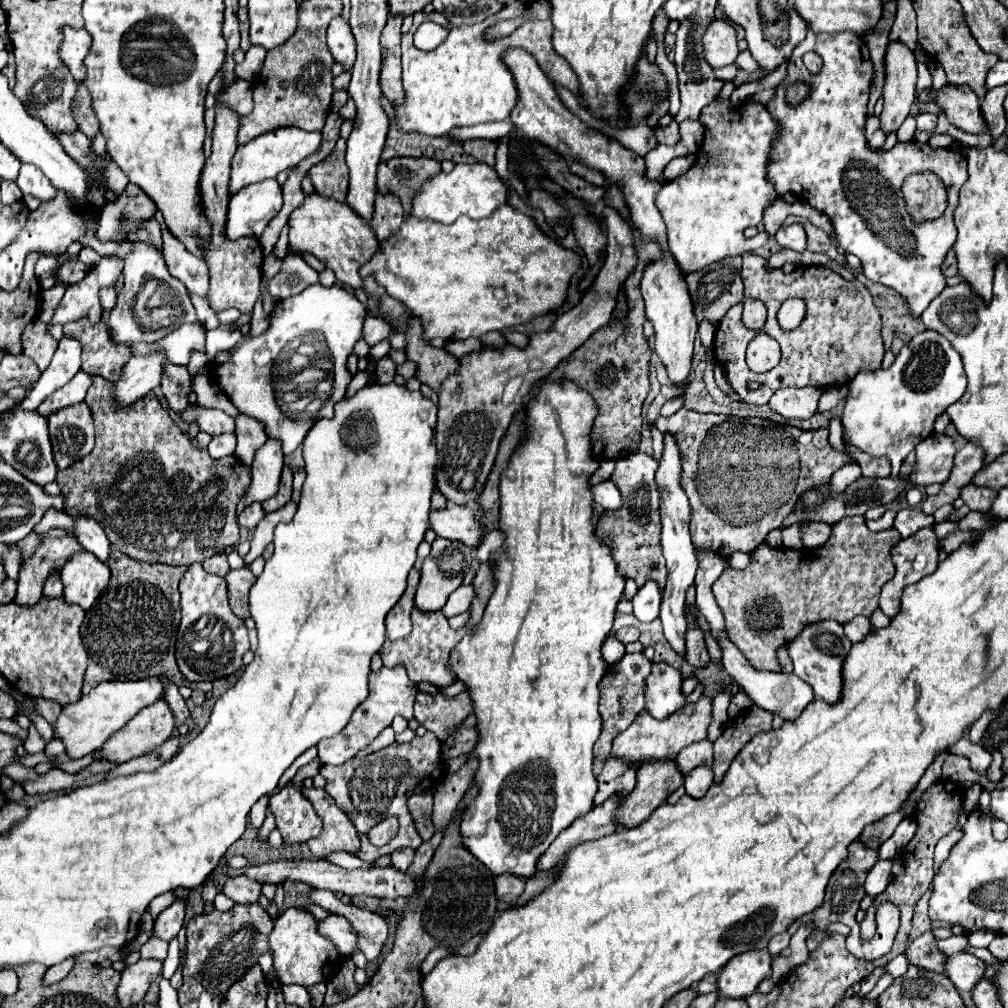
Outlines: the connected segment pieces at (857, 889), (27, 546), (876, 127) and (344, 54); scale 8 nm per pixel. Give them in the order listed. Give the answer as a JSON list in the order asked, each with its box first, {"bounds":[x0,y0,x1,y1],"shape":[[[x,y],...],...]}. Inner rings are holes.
[{"bounds":[788,841,878,935],"shape":[[[852,841],[850,845],[848,845],[848,857],[836,867],[836,871],[832,873],[832,877],[830,877],[830,881],[828,881],[828,887],[826,887],[826,897],[824,897],[824,903],[810,915],[804,915],[804,917],[800,917],[800,919],[796,919],[790,927],[788,927],[788,933],[792,935],[792,933],[796,933],[796,929],[802,925],[802,923],[808,923],[808,921],[816,921],[816,927],[818,927],[818,931],[826,931],[826,925],[828,923],[836,923],[836,921],[840,921],[840,923],[846,923],[848,927],[850,927],[850,923],[854,921],[856,923],[856,911],[858,911],[858,903],[860,903],[860,899],[866,895],[864,893],[864,875],[874,867],[874,863],[876,863],[876,859],[878,859],[878,851],[876,849],[868,849],[866,845],[862,845],[860,841]]]},{"bounds":[18,533,40,559],"shape":[[[30,533],[30,535],[28,535],[24,541],[20,541],[18,545],[20,545],[20,549],[22,549],[22,559],[26,559],[28,553],[32,553],[32,549],[36,549],[36,545],[40,545],[40,541],[38,541],[38,535],[36,535],[36,533]]]},{"bounds":[866,117,886,149],"shape":[[[868,117],[868,121],[866,121],[866,141],[868,141],[870,149],[878,149],[886,141],[886,135],[880,129],[880,121],[876,117]]]},{"bounds":[328,17,356,71],"shape":[[[336,17],[328,27],[328,47],[334,61],[340,63],[344,71],[350,71],[356,61],[356,41],[350,25],[342,17]]]}]

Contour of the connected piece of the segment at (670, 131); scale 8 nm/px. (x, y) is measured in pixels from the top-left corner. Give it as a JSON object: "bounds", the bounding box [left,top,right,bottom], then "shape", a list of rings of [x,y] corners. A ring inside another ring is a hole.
{"bounds":[654,121,680,145],"shape":[[[672,121],[672,123],[666,125],[666,127],[656,127],[656,129],[654,129],[654,135],[656,135],[658,143],[676,145],[676,143],[680,141],[680,135],[678,135],[678,123]]]}

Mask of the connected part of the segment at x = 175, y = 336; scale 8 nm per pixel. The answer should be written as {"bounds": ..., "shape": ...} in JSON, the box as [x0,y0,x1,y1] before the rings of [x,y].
{"bounds":[130,323,206,367],"shape":[[[200,323],[180,325],[176,331],[172,331],[170,335],[166,335],[156,343],[134,343],[130,349],[132,355],[148,355],[154,351],[162,351],[170,363],[186,367],[192,351],[206,353],[204,333],[206,333],[204,325]]]}

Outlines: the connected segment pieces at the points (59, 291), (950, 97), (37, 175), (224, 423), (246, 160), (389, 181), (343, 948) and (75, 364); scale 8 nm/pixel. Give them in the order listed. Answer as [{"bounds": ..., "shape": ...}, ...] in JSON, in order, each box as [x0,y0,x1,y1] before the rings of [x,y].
[{"bounds":[38,281,68,323],"shape":[[[60,281],[56,287],[52,287],[52,289],[48,289],[48,291],[42,293],[42,303],[40,303],[40,313],[38,313],[40,321],[48,323],[52,319],[52,313],[56,309],[56,305],[60,303],[60,299],[64,297],[66,289],[68,289],[68,283]]]},{"bounds":[918,83,984,133],"shape":[[[946,83],[940,91],[926,89],[918,95],[918,101],[934,101],[948,117],[948,121],[966,133],[984,133],[984,121],[980,121],[980,103],[976,99],[976,93],[968,89],[968,85],[956,87]]]},{"bounds":[16,163,56,203],"shape":[[[22,163],[16,183],[22,189],[22,193],[36,197],[40,203],[56,199],[56,189],[52,189],[52,185],[48,185],[48,179],[40,173],[40,169],[32,169],[32,165]]]},{"bounds":[180,405,234,435],"shape":[[[188,405],[184,413],[180,413],[180,419],[184,423],[196,423],[200,431],[206,431],[210,435],[216,433],[234,433],[234,419],[228,417],[222,409],[206,409],[200,405]]]},{"bounds":[230,127,320,195],"shape":[[[284,127],[274,129],[272,133],[266,133],[264,137],[256,137],[256,141],[250,141],[248,145],[238,147],[234,159],[232,159],[232,175],[230,175],[230,195],[238,193],[242,187],[272,179],[280,171],[286,171],[290,167],[296,167],[308,153],[314,153],[320,147],[320,131],[302,131],[296,127]]]},{"bounds":[378,157,440,211],"shape":[[[394,157],[378,165],[378,191],[396,193],[408,211],[412,193],[420,189],[422,181],[440,173],[440,161],[428,157]]]},{"bounds":[318,915,358,957],"shape":[[[328,915],[326,919],[318,921],[318,933],[330,939],[344,957],[354,955],[354,951],[358,949],[356,931],[348,925],[348,921],[344,921],[344,917]]]},{"bounds":[20,335,80,409],"shape":[[[64,335],[60,345],[58,345],[58,351],[54,353],[50,367],[42,373],[40,381],[36,381],[34,389],[20,403],[20,407],[38,409],[38,405],[44,401],[44,397],[52,395],[56,389],[60,389],[64,383],[68,383],[78,371],[80,371],[78,341]]]}]

